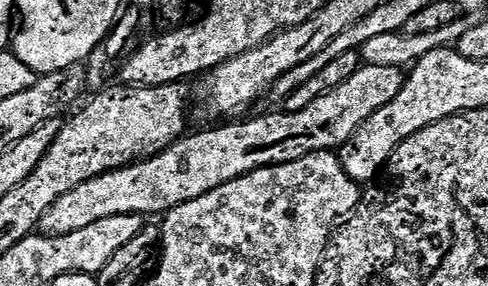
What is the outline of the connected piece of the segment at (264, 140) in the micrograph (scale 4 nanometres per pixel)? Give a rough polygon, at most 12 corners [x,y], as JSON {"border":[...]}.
{"border":[[364,64],[306,110],[185,135],[62,194],[39,231],[159,217],[339,150],[402,90]]}

